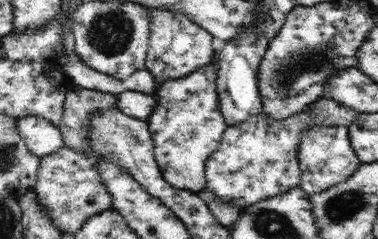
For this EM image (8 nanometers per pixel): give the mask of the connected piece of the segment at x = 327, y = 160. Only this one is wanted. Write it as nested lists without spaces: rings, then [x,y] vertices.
[[[312,127],[301,136],[298,159],[302,171],[299,187],[308,196],[348,180],[362,163],[352,148],[348,127]]]

